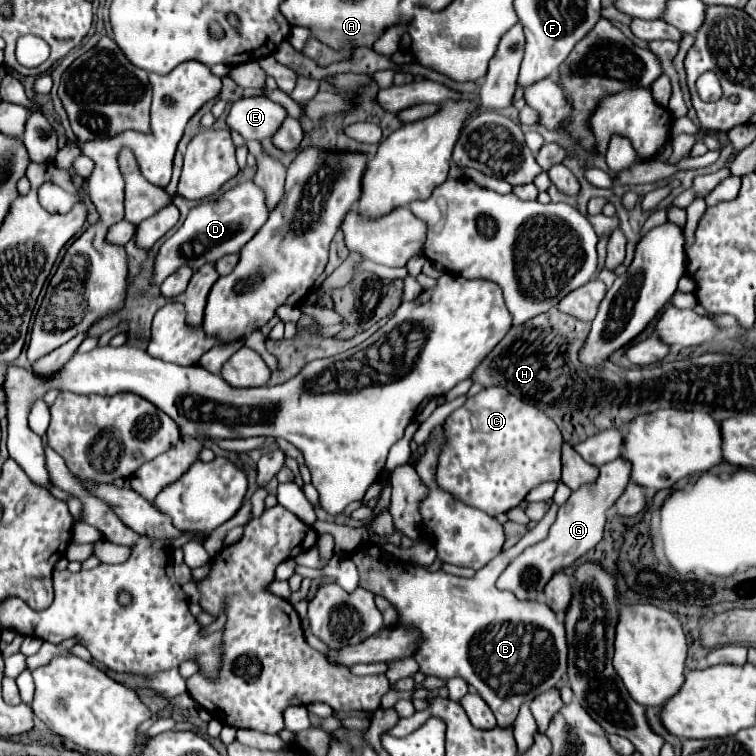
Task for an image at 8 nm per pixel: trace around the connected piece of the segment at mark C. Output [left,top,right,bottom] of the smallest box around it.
[436,387,562,515]

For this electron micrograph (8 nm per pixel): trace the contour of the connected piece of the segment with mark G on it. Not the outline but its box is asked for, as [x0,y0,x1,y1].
[496,459,630,601]

